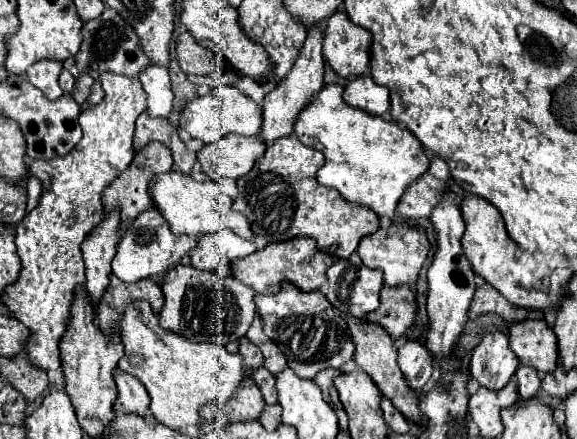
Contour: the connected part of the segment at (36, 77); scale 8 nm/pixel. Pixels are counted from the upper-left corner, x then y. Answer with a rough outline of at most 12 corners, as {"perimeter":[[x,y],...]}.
{"perimeter":[[46,59],[26,71],[30,85],[58,101],[62,63]]}

